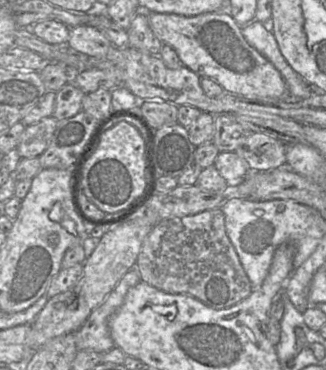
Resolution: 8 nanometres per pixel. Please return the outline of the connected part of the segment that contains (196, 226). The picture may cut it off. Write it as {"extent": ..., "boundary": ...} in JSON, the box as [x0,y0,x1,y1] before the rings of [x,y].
{"extent":[136,209,253,309],"boundary":[[[221,209],[160,221],[144,239],[136,268],[141,281],[166,293],[190,295],[213,309],[229,308],[253,291],[228,238]]]}

